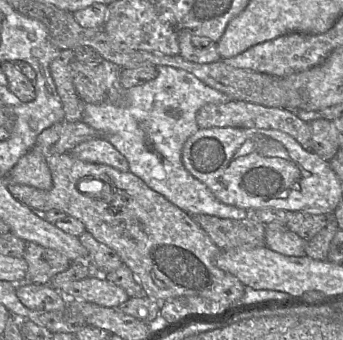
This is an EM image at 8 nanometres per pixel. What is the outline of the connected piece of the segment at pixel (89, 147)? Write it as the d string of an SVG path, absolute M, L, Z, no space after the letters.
M102 137L84 141L68 153L84 162L105 164L122 172L129 171L127 159L110 142Z

